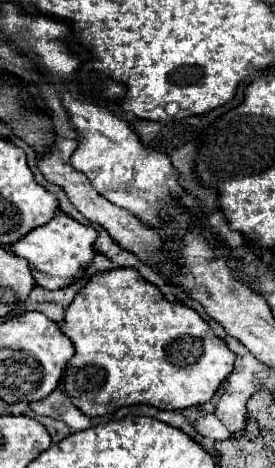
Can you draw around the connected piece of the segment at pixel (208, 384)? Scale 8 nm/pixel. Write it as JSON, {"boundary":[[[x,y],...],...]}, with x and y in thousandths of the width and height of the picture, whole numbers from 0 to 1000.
{"boundary":[[[404,575],[338,588],[273,630],[236,673],[236,716],[265,729],[273,759],[251,771],[251,788],[236,788],[222,831],[324,891],[404,887],[433,870],[498,863],[615,878],[738,865],[847,793],[855,754],[775,712],[760,690],[738,686],[709,660],[607,643],[564,609],[505,588],[498,575]]]}

